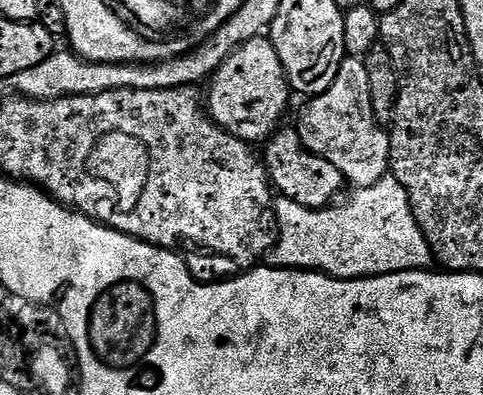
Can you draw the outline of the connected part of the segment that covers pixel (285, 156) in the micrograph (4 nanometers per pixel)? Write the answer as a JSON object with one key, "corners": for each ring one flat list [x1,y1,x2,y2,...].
{"corners":[[281,126,276,129,274,138,267,141,268,149,262,152,264,167,268,170,269,181,277,193,283,199,298,202,298,206,323,210,333,203,332,200,343,188,346,188,346,181,334,166,334,162,326,162,318,154,309,152,300,140,300,133,295,127,287,128]]}

